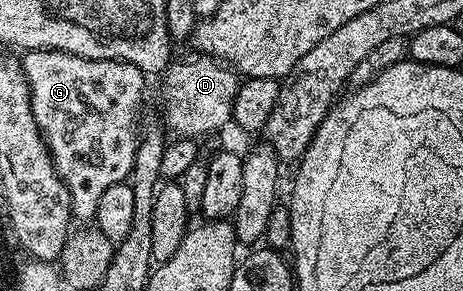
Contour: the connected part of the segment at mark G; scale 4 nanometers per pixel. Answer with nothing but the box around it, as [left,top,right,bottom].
[22,49,145,223]

